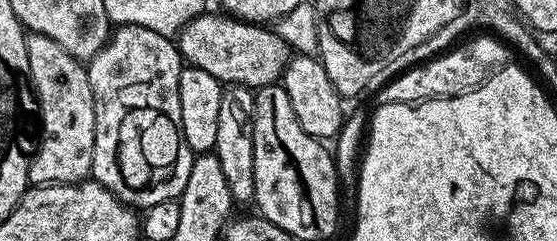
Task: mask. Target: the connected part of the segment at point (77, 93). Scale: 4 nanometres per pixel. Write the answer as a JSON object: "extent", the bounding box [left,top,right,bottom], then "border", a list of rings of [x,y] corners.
{"extent":[26,33,98,186],"border":[[[29,33],[26,37],[28,81],[40,103],[42,137],[28,165],[28,181],[33,186],[54,186],[57,182],[82,182],[91,175],[94,136],[98,119],[94,116],[94,92],[90,88],[88,67],[70,56],[58,40]]]}

